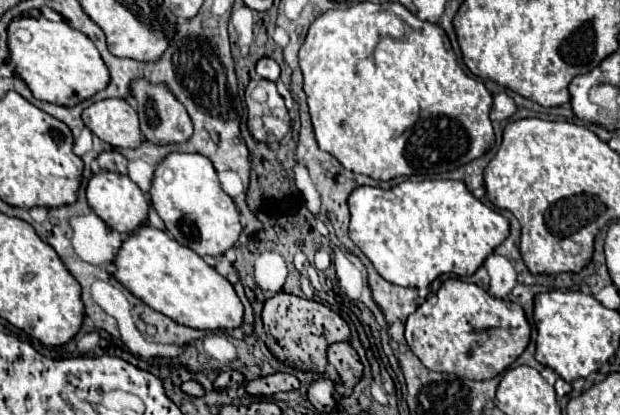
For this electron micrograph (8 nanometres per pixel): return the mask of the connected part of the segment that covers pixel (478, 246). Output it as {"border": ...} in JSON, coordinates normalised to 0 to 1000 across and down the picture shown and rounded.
{"border":[[[665,424],[627,458],[582,448],[563,472],[566,540],[563,569],[576,598],[598,627],[605,651],[631,684],[660,694],[689,694],[711,660],[760,665],[779,627],[821,569],[821,530],[773,487],[747,439],[682,434]]]}

